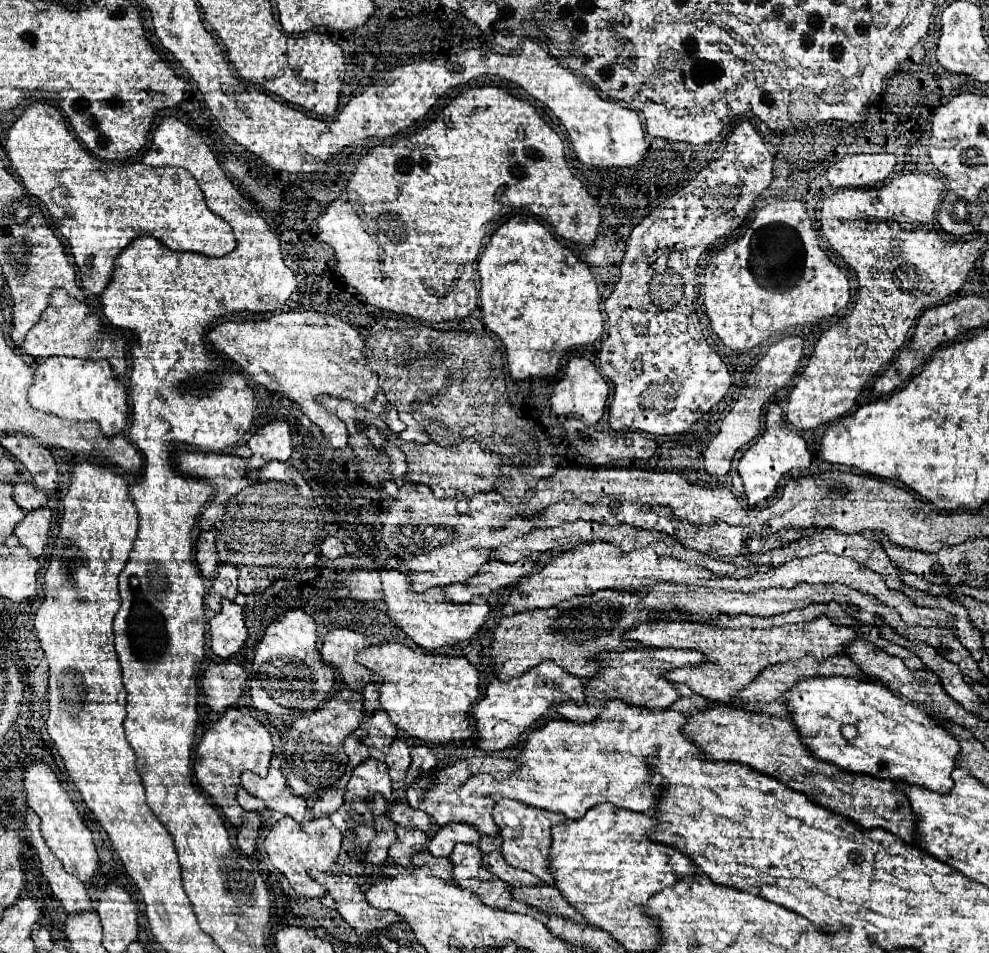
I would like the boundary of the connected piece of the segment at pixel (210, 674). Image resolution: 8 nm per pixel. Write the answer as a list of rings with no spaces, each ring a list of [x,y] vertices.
[[[233,662],[209,664],[201,676],[205,704],[213,712],[225,712],[239,700],[245,682],[247,672],[243,666]]]

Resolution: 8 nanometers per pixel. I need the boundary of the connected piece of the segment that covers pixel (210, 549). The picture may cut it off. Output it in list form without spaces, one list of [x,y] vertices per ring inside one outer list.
[[[203,532],[199,538],[201,538],[201,540],[197,540],[197,562],[199,562],[199,568],[201,568],[203,576],[215,578],[217,576],[219,558],[217,558],[217,548],[215,548],[213,532]]]

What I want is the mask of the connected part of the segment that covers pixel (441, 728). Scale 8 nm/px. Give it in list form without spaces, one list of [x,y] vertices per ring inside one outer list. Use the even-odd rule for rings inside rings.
[[[383,642],[383,644],[371,644],[361,652],[357,652],[357,662],[383,678],[383,684],[379,688],[381,710],[385,710],[391,722],[407,736],[427,744],[443,744],[471,738],[473,732],[469,724],[469,710],[479,698],[479,672],[465,658],[435,652],[417,652],[405,644]]]

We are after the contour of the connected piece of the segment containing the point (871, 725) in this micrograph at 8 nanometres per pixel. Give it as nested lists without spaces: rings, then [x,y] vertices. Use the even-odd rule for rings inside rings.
[[[811,676],[789,688],[783,696],[783,702],[793,724],[797,724],[797,732],[801,732],[801,740],[809,744],[809,752],[817,754],[819,760],[829,760],[829,764],[837,764],[837,768],[845,768],[845,772],[865,772],[869,776],[921,786],[939,794],[949,794],[953,790],[951,772],[955,770],[957,756],[961,752],[959,740],[945,726],[935,722],[923,706],[905,700],[903,696],[895,696],[887,686],[861,678]],[[845,726],[853,726],[857,734],[847,738],[843,734]]]

